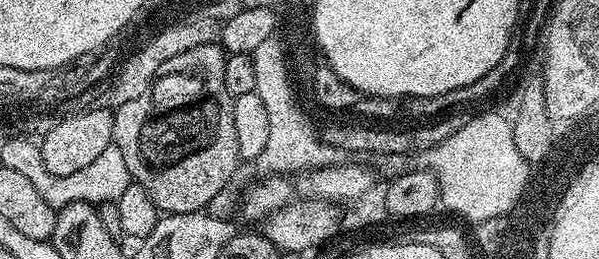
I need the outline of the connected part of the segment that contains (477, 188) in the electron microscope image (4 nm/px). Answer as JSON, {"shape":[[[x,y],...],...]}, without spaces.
{"shape":[[[475,114],[461,132],[456,132],[426,155],[426,165],[439,180],[442,205],[451,207],[455,216],[480,208],[507,210],[515,194],[526,187],[532,167],[527,166],[511,126],[499,114]]]}

